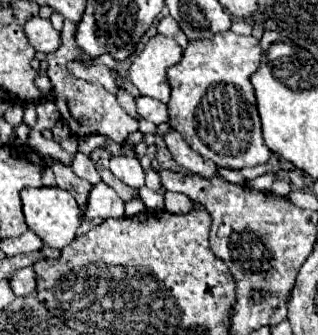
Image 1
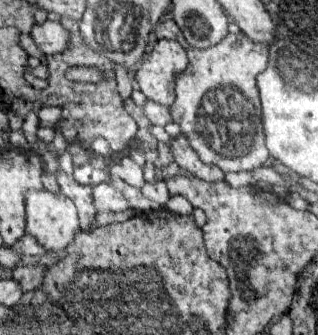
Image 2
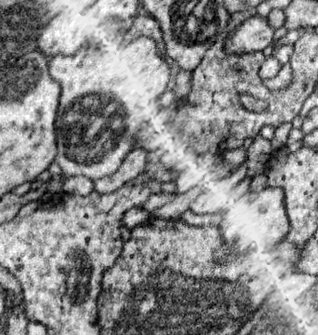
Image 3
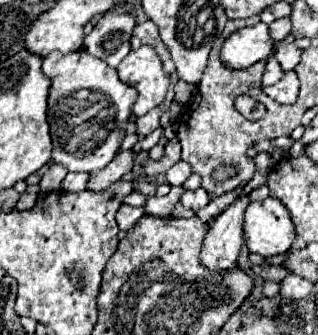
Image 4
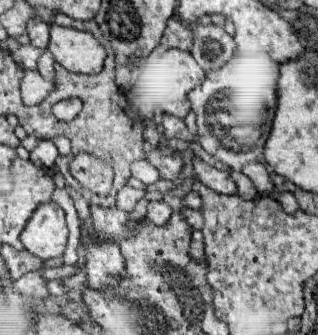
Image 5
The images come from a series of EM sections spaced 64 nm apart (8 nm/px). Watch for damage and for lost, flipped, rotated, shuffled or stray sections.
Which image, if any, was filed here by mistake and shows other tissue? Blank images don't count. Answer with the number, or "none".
none

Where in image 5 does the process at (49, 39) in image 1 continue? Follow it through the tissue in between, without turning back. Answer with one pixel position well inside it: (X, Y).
(77, 52)

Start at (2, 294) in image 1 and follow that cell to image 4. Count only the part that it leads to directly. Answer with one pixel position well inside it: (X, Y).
(294, 287)

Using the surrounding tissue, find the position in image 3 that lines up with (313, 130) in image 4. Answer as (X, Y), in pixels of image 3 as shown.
(309, 124)

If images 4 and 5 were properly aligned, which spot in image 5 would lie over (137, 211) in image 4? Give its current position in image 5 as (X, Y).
(180, 211)

